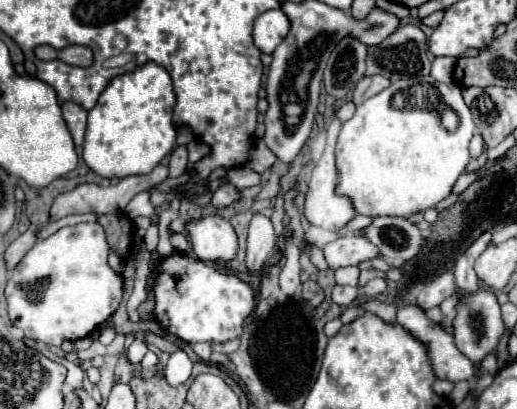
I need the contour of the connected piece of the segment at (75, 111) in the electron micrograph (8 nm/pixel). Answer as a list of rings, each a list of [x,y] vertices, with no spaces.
[[[66,102],[66,104],[62,104],[62,114],[64,114],[64,122],[68,126],[68,132],[74,138],[74,144],[82,146],[84,134],[86,134],[86,116],[88,116],[88,112],[82,106],[74,104],[74,102]]]

